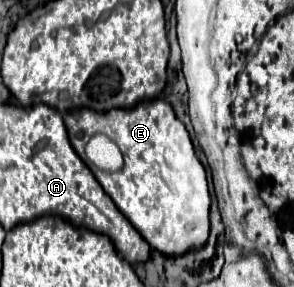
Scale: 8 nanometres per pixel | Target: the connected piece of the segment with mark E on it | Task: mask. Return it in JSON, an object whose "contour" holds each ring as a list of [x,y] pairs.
{"contour":[[[148,99],[128,109],[78,109],[76,113],[78,115],[66,111],[64,125],[72,147],[82,159],[86,159],[84,145],[94,133],[108,135],[120,147],[124,155],[124,167],[120,171],[108,173],[92,163],[88,163],[88,167],[106,195],[150,243],[150,247],[166,255],[182,255],[182,251],[188,251],[190,247],[202,247],[210,231],[206,171],[196,157],[184,123],[174,115],[172,105],[164,99]]]}

